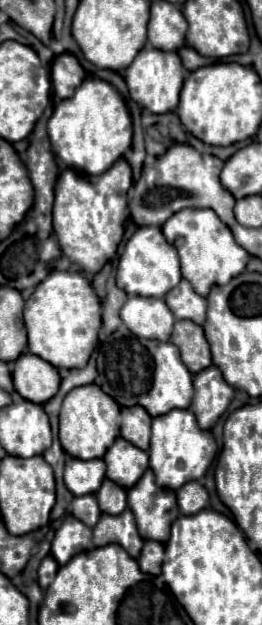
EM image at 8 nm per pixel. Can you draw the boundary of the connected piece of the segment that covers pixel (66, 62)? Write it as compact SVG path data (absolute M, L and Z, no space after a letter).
M59 54L51 66L51 84L57 98L69 98L85 80L85 70L73 54Z

